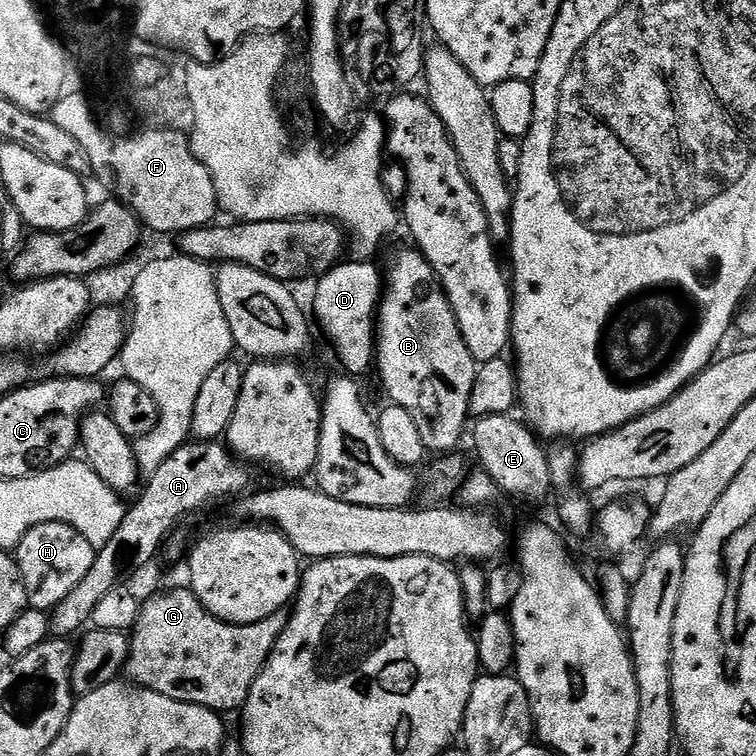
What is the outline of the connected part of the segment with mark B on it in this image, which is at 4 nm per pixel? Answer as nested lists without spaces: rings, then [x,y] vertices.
[[[409,246],[405,252],[398,253],[388,272],[386,268],[386,287],[379,300],[374,331],[374,364],[377,369],[380,367],[380,376],[384,379],[385,390],[388,391],[387,399],[410,410],[414,422],[418,422],[418,434],[422,434],[422,442],[429,453],[451,453],[455,449],[452,447],[466,436],[466,425],[470,420],[470,394],[478,365],[470,350],[466,350],[466,342],[458,330],[454,310],[446,298],[438,274],[430,266],[428,259],[415,247]]]

